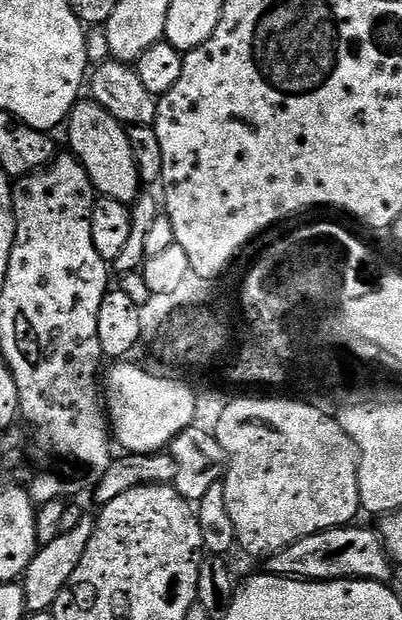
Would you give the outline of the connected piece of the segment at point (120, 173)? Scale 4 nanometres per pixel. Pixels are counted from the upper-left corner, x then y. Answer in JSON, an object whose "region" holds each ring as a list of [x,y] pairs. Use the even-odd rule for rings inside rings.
{"region":[[[92,98],[82,99],[73,107],[67,121],[69,128],[69,144],[72,155],[87,170],[94,189],[107,198],[115,198],[130,206],[143,191],[139,178],[139,170],[135,166],[135,158],[131,154],[131,142],[127,142],[126,125],[121,124],[103,106],[99,106]]]}

